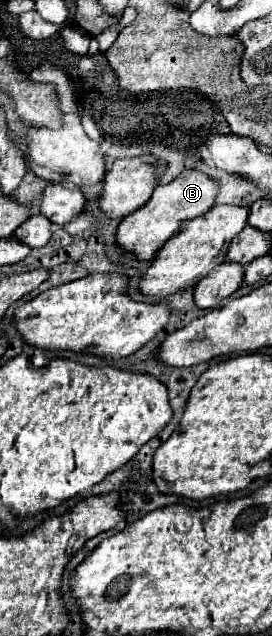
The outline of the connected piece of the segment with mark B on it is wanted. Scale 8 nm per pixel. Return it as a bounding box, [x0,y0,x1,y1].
[116,170,220,260]

